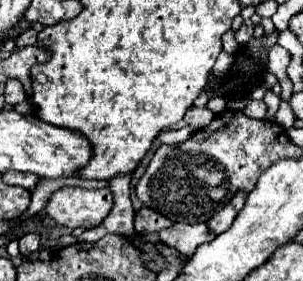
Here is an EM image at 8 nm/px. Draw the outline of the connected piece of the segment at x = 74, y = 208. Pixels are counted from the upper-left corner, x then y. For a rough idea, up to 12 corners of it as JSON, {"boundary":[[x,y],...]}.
{"boundary":[[62,188],[46,214],[68,228],[96,228],[112,192]]}

